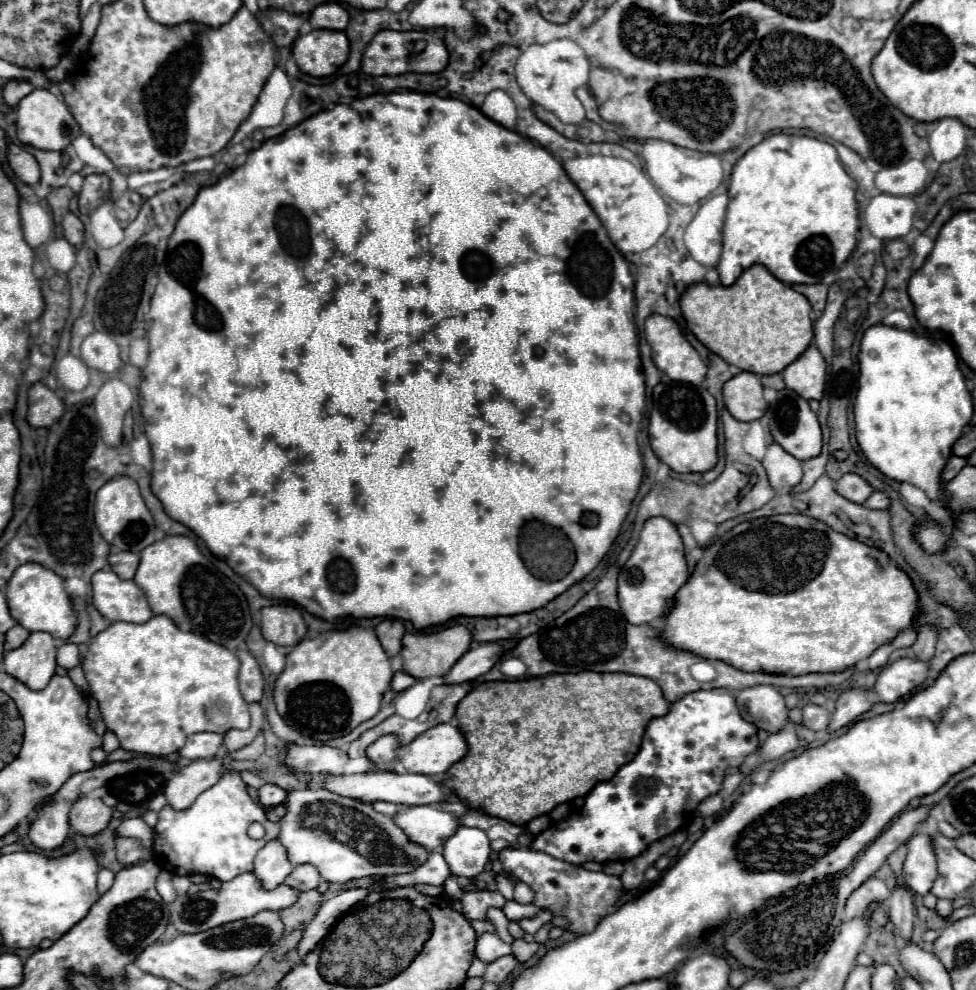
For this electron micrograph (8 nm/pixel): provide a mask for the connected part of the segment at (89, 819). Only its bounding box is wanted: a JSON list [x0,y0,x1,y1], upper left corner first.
[70,796,112,836]

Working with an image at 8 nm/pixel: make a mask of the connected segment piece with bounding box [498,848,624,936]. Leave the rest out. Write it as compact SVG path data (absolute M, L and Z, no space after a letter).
M506 848L498 854L498 858L504 866L506 876L524 882L532 888L534 892L532 904L540 910L554 914L556 918L558 916L566 918L568 920L566 930L576 936L592 932L598 926L598 922L608 914L608 908L612 908L624 892L618 876L608 876L604 872L590 872L584 870L582 866L556 860L532 848Z

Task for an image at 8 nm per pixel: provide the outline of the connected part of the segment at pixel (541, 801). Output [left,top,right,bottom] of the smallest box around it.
[442,672,668,826]

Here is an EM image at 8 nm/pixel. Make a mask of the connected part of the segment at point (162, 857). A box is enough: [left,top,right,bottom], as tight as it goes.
[154,772,278,882]

